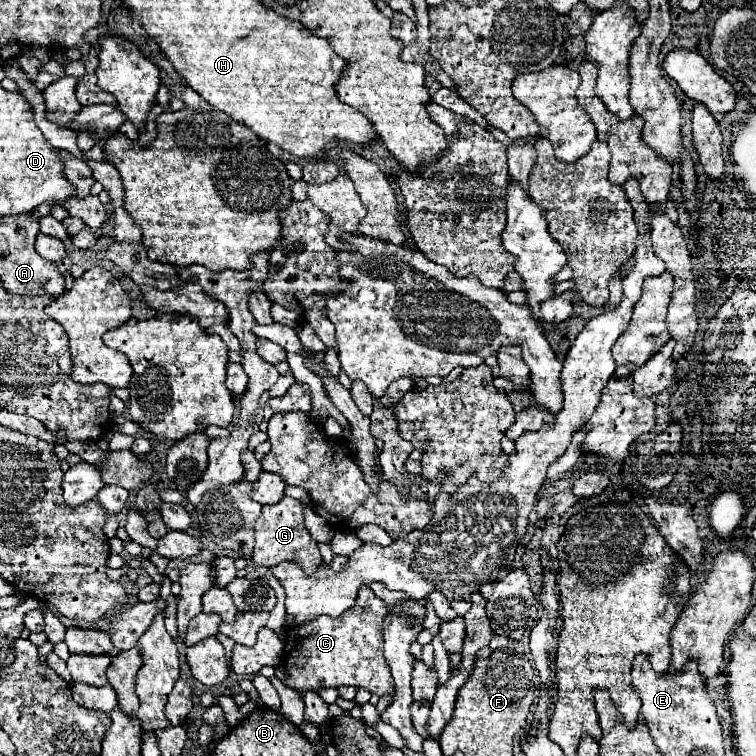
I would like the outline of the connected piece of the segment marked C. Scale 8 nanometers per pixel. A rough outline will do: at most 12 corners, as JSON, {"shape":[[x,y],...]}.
{"shape":[[362,586],[340,618],[286,634],[298,692],[394,682],[382,654],[386,602]]}

